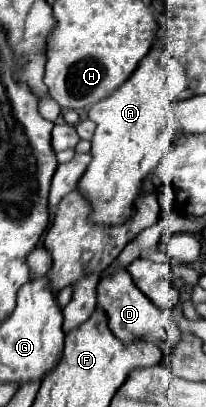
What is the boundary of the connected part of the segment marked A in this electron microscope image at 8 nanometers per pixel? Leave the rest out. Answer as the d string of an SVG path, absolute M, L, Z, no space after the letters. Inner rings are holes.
M171 17L167 18L165 35L153 45L129 81L89 109L89 119L97 123L97 129L91 141L93 161L79 179L79 189L91 199L91 205L95 205L91 213L93 221L107 225L125 221L131 215L131 205L141 189L141 181L155 169L163 151L171 147L177 131L173 109L179 101L179 93L187 89L187 49L187 37L183 37L183 31Z

